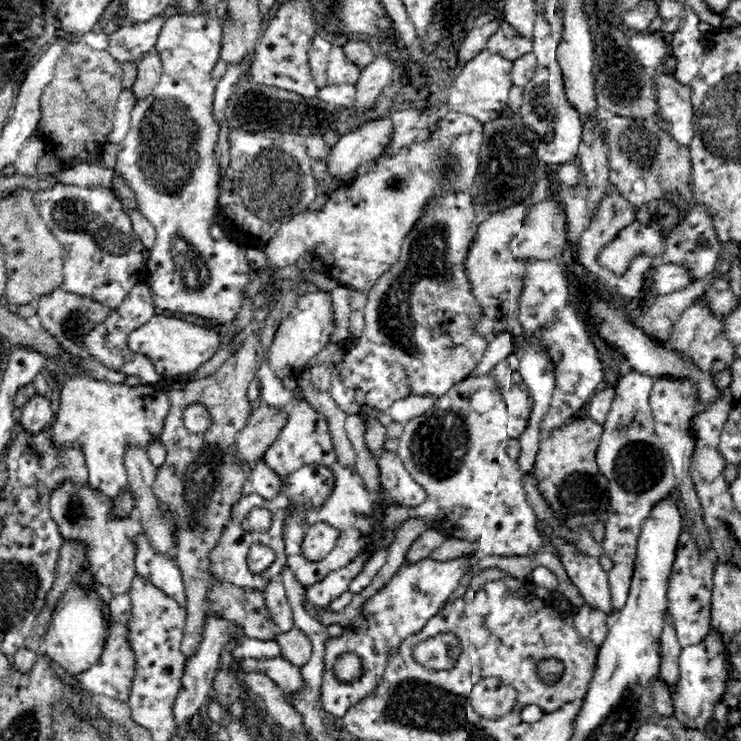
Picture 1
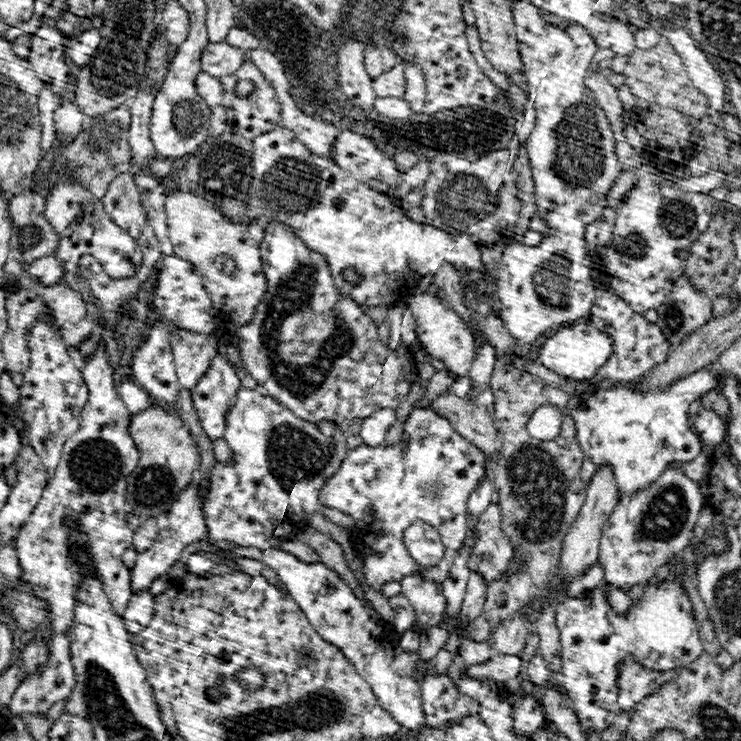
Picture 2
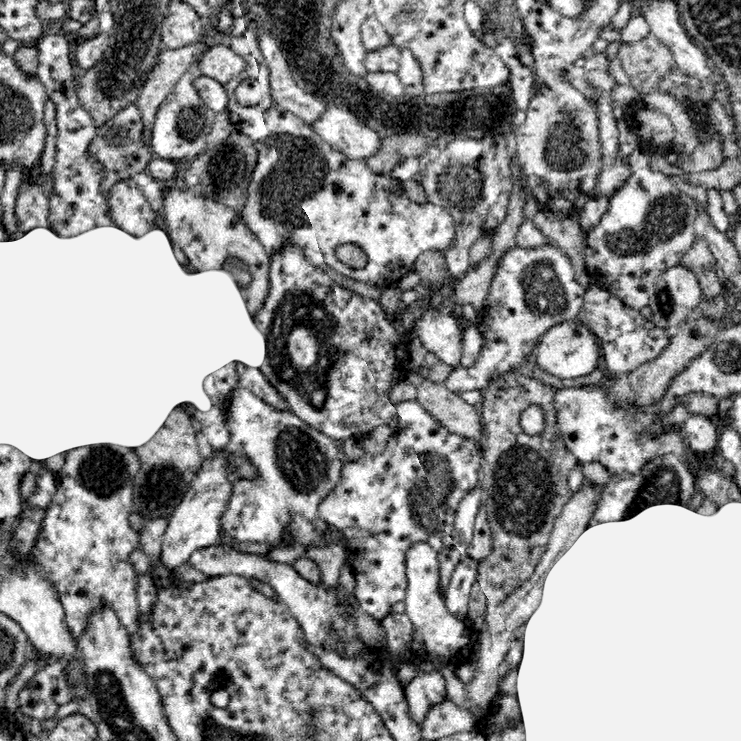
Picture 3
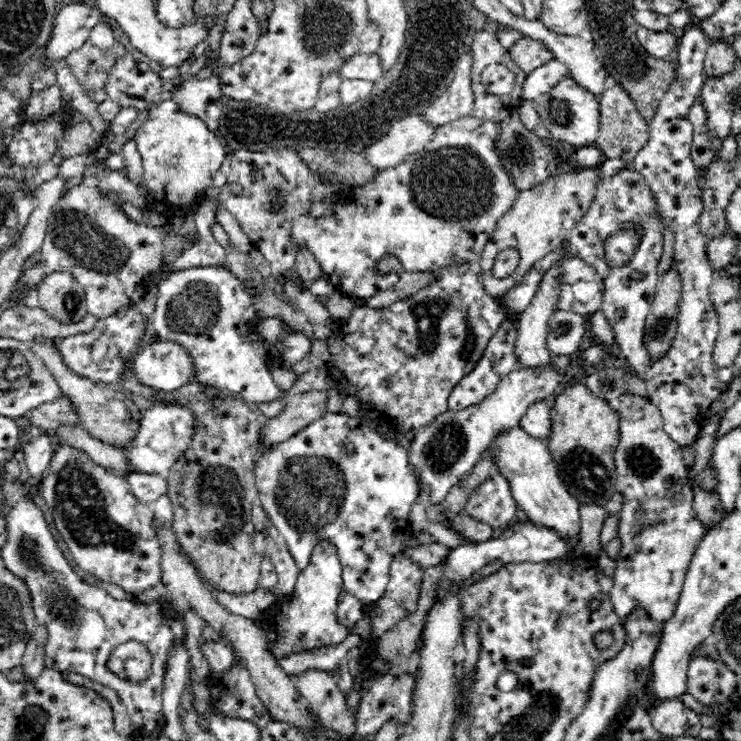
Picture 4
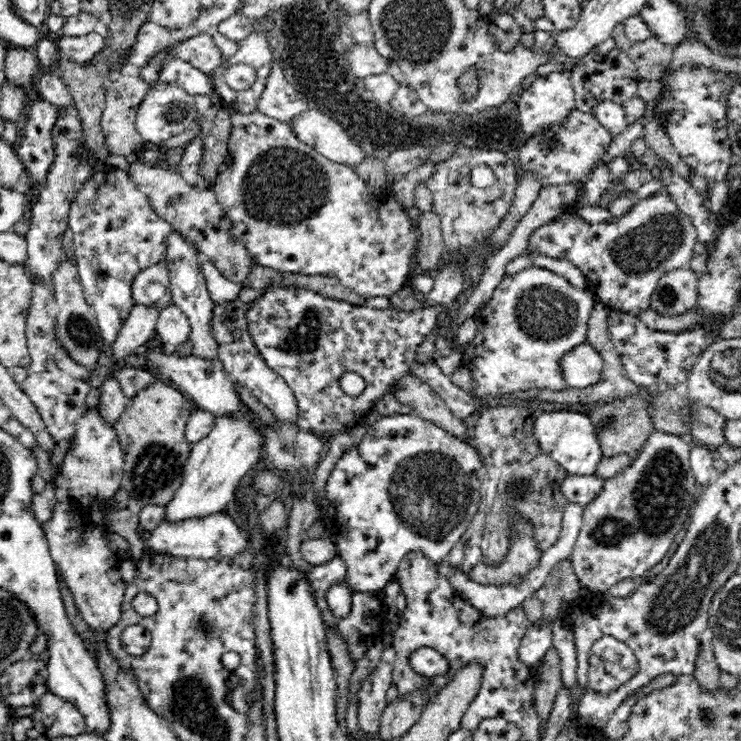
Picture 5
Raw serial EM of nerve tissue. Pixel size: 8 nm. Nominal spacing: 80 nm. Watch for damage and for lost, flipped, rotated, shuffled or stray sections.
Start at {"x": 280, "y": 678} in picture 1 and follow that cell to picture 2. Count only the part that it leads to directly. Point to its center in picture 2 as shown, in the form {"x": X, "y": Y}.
{"x": 502, "y": 669}

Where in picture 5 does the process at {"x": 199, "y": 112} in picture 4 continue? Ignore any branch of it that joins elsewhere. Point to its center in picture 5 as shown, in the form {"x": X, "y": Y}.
{"x": 551, "y": 98}

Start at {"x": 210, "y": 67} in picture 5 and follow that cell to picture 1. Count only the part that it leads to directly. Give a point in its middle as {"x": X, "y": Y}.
{"x": 506, "y": 42}

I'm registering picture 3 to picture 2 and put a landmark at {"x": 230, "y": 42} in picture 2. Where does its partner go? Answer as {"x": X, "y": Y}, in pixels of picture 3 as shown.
{"x": 239, "y": 47}

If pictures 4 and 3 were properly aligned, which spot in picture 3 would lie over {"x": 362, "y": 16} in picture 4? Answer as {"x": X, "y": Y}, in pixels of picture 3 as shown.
{"x": 373, "y": 4}

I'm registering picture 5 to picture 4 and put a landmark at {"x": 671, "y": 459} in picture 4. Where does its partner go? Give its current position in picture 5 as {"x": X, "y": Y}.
{"x": 69, "y": 459}

